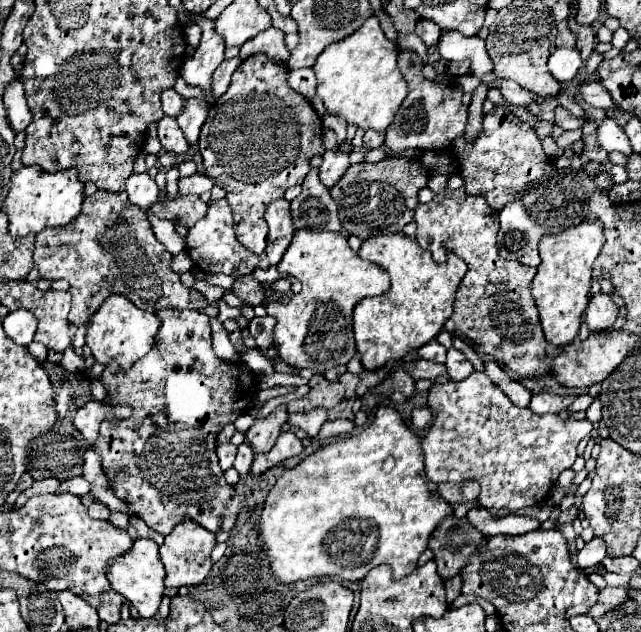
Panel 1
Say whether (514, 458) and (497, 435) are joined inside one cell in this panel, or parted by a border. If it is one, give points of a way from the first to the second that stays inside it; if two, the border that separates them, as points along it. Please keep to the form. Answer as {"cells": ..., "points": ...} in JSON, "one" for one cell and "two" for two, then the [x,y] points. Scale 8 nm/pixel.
{"cells":"one","points":[[510,445]]}

